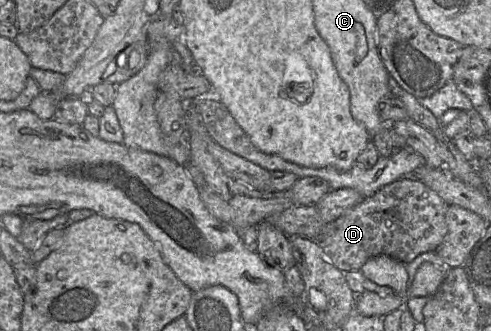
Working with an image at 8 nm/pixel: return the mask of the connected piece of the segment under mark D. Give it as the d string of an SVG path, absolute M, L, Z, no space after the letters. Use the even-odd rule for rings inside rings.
M404 177L378 190L369 198L343 213L323 228L323 239L316 241L325 257L343 273L360 271L371 257L386 255L402 263L409 263L418 255L435 251L447 233L446 212L448 204L431 188L415 177Z

